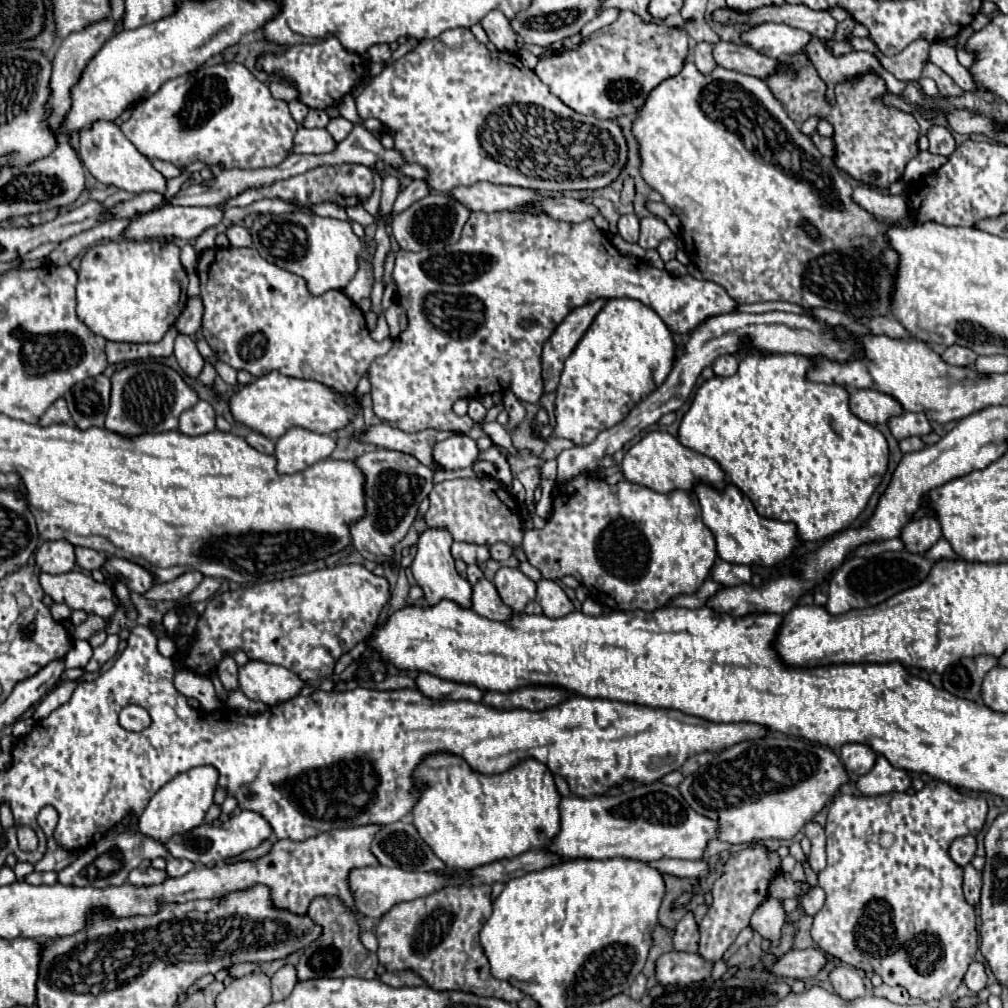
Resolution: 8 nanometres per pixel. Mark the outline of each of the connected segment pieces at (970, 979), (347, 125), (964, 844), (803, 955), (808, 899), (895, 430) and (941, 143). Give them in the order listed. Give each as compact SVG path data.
M973 961L969 965L969 971L965 973L965 985L969 987L969 991L977 993L987 985L987 975L985 975L985 965Z
M335 117L335 119L331 119L329 125L327 125L327 131L333 135L333 139L335 139L337 143L343 141L343 139L349 135L351 129L353 129L353 123L347 121L347 119L343 119L343 117Z
M973 835L957 837L949 847L949 855L959 867L965 867L967 863L971 863L971 859L975 857L975 837Z
M793 949L785 953L773 967L773 973L779 977L793 977L793 979L809 979L815 977L827 959L819 949Z
M813 887L809 889L809 893L801 899L801 907L805 911L805 915L815 915L825 903L825 893L821 887Z
M905 413L899 417L891 417L887 425L897 441L913 437L913 435L923 437L923 435L931 433L931 425L929 425L929 419L925 413Z
M933 125L929 129L927 137L929 137L929 151L935 153L935 155L949 157L955 151L955 147L957 147L951 131L945 129L945 127L941 127L941 125Z

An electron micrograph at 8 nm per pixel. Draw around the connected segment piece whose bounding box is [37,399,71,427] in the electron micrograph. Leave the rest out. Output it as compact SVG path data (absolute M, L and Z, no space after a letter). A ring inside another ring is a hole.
M57 399L51 407L49 407L49 411L45 411L45 415L37 421L41 427L49 427L49 425L53 425L53 423L69 423L69 419L71 419L71 415L69 415L69 411L67 411L67 405L65 405L65 399Z

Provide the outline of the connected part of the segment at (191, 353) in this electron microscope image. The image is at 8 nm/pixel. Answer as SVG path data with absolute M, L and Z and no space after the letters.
M179 335L175 339L175 359L179 363L179 367L193 379L197 379L203 371L203 357L199 355L197 347L195 347L195 341L187 335Z

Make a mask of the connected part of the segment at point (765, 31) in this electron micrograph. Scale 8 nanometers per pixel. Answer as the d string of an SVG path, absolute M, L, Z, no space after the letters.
M761 23L741 35L743 41L755 51L785 61L787 57L805 51L811 35L807 31L783 25L783 23Z

